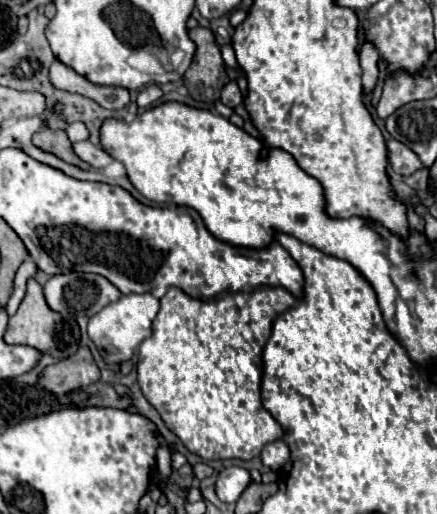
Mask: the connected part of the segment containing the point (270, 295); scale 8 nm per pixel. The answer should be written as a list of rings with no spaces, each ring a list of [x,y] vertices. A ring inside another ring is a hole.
[[[169,288],[167,294],[161,298],[161,308],[159,308],[159,314],[155,316],[153,324],[151,324],[151,330],[153,334],[149,338],[145,338],[139,346],[139,364],[137,364],[137,382],[143,390],[143,396],[147,398],[147,402],[159,412],[159,416],[163,418],[165,426],[183,442],[183,446],[191,452],[191,454],[197,454],[201,456],[203,460],[227,460],[227,458],[239,458],[239,460],[251,460],[255,456],[261,454],[261,448],[267,444],[267,442],[273,442],[273,440],[279,440],[283,436],[283,430],[281,426],[277,424],[277,420],[263,408],[261,404],[261,374],[263,374],[263,348],[269,340],[269,334],[271,334],[271,326],[275,322],[275,318],[289,310],[293,304],[297,302],[297,298],[287,292],[285,288],[257,288],[255,292],[251,294],[245,294],[245,292],[233,292],[233,294],[227,294],[225,298],[219,298],[219,300],[197,300],[197,298],[191,298],[187,296],[185,292],[181,292],[179,288]]]

